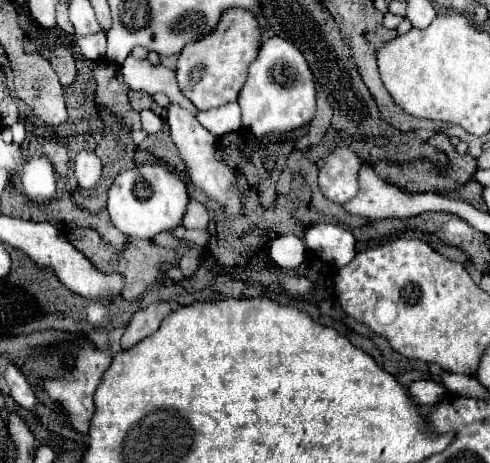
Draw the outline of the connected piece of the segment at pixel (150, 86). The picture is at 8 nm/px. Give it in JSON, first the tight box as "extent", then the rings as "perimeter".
{"extent":[120,55,196,113],"perimeter":[[[128,55],[124,63],[120,64],[120,72],[124,75],[124,83],[130,89],[146,91],[150,95],[156,91],[162,91],[168,95],[170,101],[186,107],[186,111],[190,113],[196,113],[194,105],[188,103],[188,99],[184,99],[184,95],[180,93],[174,69],[168,69],[164,65],[152,65],[150,61],[142,61]]]}

